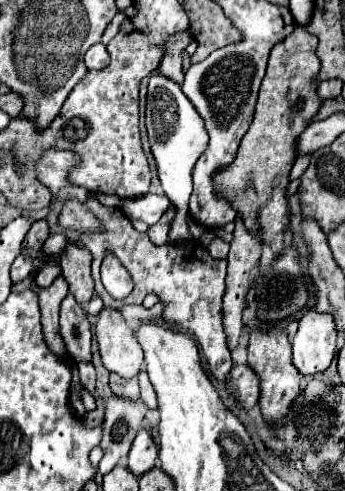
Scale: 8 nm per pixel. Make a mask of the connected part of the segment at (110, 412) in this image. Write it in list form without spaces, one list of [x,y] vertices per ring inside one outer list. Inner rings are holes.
[[[113,395],[105,401],[105,419],[101,423],[103,439],[103,459],[99,463],[99,473],[109,473],[117,463],[123,463],[127,459],[127,453],[131,449],[131,443],[135,435],[141,429],[141,423],[145,419],[145,413],[149,407],[141,403],[141,399],[133,401],[127,397]]]

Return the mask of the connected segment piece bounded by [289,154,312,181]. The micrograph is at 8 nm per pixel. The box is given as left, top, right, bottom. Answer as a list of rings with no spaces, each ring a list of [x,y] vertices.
[[[306,154],[302,156],[298,156],[295,159],[295,163],[293,164],[293,167],[290,171],[290,181],[299,179],[301,175],[305,172],[307,169],[310,159],[311,159],[312,154]]]

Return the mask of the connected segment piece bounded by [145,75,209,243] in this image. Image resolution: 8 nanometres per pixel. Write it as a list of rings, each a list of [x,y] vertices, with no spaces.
[[[151,75],[149,79],[149,93],[147,93],[147,133],[149,133],[149,143],[151,143],[151,153],[157,161],[159,169],[159,179],[165,195],[175,203],[177,215],[171,223],[169,239],[167,243],[185,243],[193,241],[195,237],[189,235],[189,225],[187,225],[187,201],[193,189],[191,183],[191,169],[195,161],[199,159],[201,151],[205,151],[209,137],[203,127],[203,119],[191,105],[191,101],[185,97],[181,87],[163,75]]]

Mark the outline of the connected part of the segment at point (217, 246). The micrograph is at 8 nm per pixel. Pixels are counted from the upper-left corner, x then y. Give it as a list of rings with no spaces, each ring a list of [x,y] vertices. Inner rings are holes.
[[[217,239],[217,241],[213,241],[211,245],[209,245],[209,255],[213,257],[213,259],[225,259],[227,257],[227,243],[223,241],[223,239]]]

